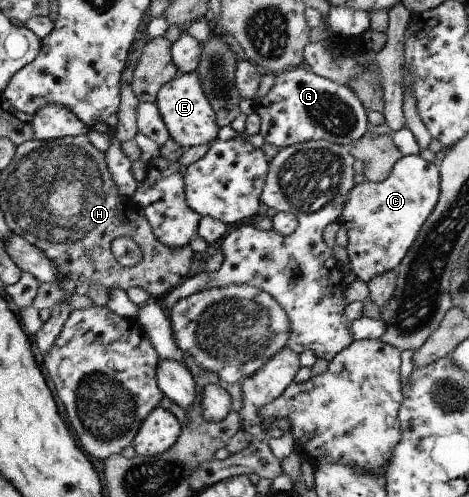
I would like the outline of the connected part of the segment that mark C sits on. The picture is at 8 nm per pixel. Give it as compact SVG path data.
M403 155L393 166L390 176L379 183L365 180L349 192L349 199L343 208L341 223L346 226L348 242L345 247L349 255L349 264L355 276L367 283L375 276L396 271L397 266L408 251L432 209L436 206L440 194L439 168L433 162L418 155Z

